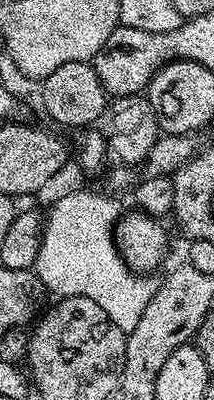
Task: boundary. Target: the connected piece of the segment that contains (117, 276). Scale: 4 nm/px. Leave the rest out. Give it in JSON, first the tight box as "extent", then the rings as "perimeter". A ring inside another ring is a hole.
{"extent":[34,189,158,334],"perimeter":[[[77,189],[71,191],[63,196],[61,196],[51,207],[49,213],[46,212],[41,243],[39,247],[39,253],[36,256],[36,263],[34,265],[34,272],[38,276],[40,282],[42,282],[44,288],[51,294],[55,293],[57,297],[81,297],[91,299],[91,303],[99,303],[99,307],[103,307],[103,311],[107,311],[107,319],[111,319],[111,323],[115,323],[115,327],[119,327],[124,334],[129,334],[131,330],[135,327],[135,323],[139,323],[139,317],[143,315],[143,311],[151,299],[155,295],[157,290],[158,282],[156,280],[152,281],[154,278],[149,275],[138,275],[132,269],[129,268],[127,262],[121,257],[121,252],[117,250],[117,239],[115,236],[115,226],[118,221],[121,220],[123,216],[123,208],[113,197],[108,197],[105,193],[92,193],[89,189]]]}

